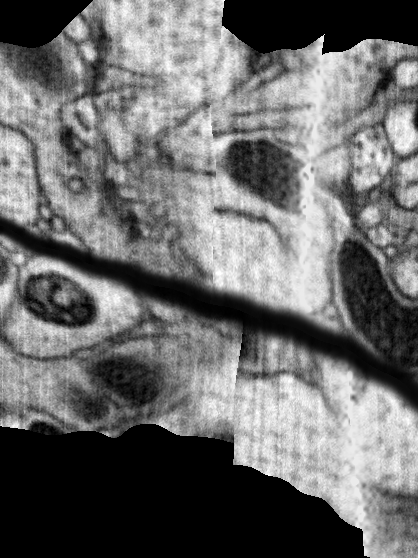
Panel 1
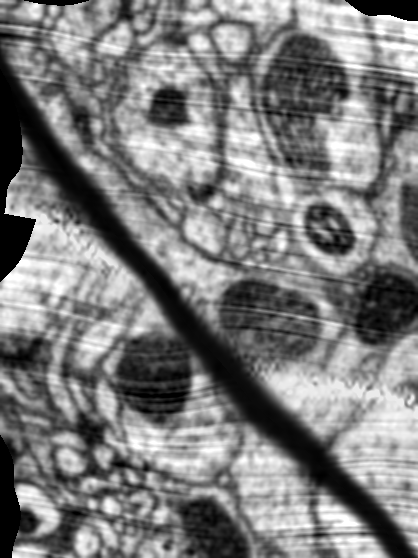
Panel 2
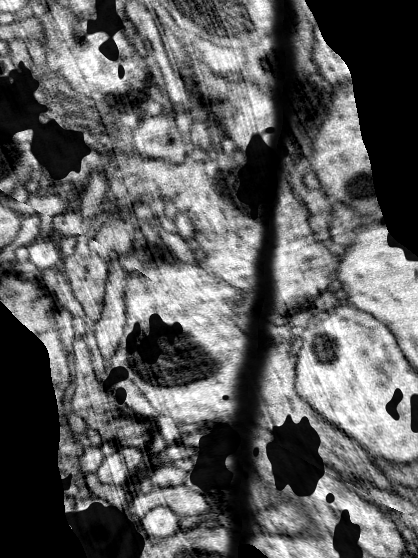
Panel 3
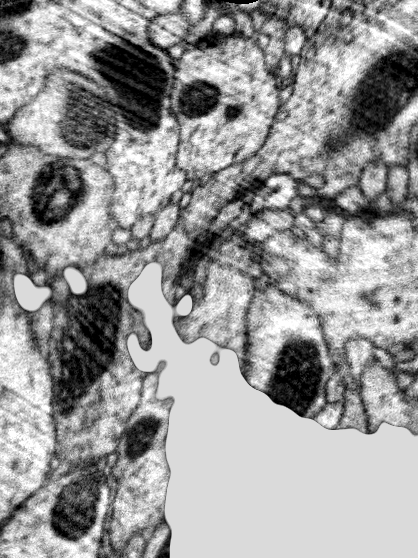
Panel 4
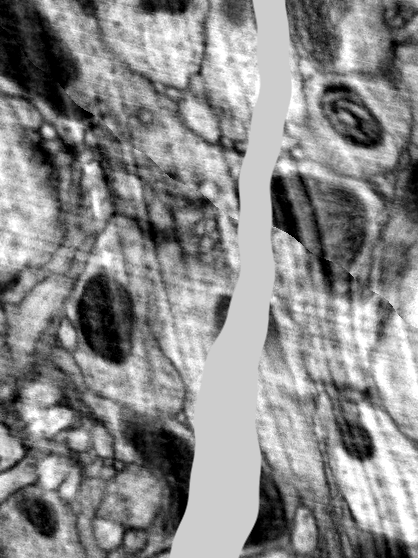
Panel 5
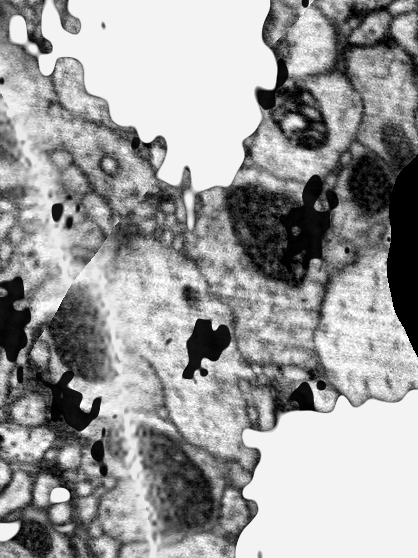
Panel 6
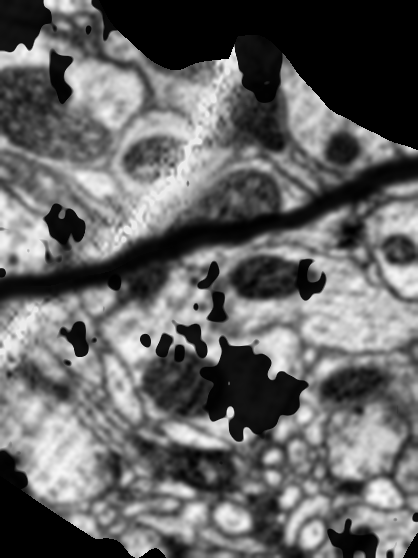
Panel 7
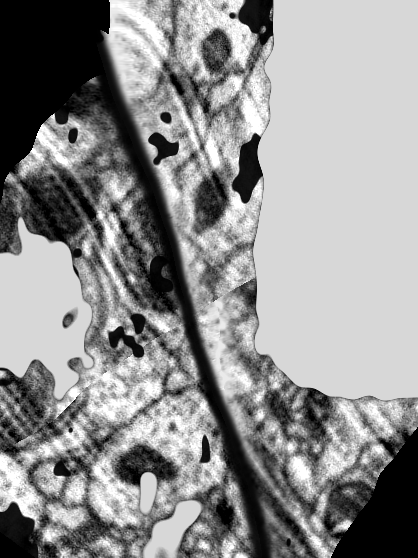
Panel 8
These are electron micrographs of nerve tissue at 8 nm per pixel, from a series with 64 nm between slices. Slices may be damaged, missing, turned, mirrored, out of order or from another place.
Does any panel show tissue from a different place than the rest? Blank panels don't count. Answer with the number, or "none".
none

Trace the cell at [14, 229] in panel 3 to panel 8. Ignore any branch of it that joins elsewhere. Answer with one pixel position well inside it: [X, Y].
[299, 470]

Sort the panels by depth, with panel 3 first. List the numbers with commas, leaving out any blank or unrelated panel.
3, 7, 2, 8, 5, 6, 1, 4

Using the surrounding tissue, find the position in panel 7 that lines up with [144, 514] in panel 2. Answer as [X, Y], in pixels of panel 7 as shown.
[308, 455]

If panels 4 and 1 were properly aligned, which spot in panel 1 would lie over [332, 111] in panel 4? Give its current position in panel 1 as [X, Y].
[9, 55]

